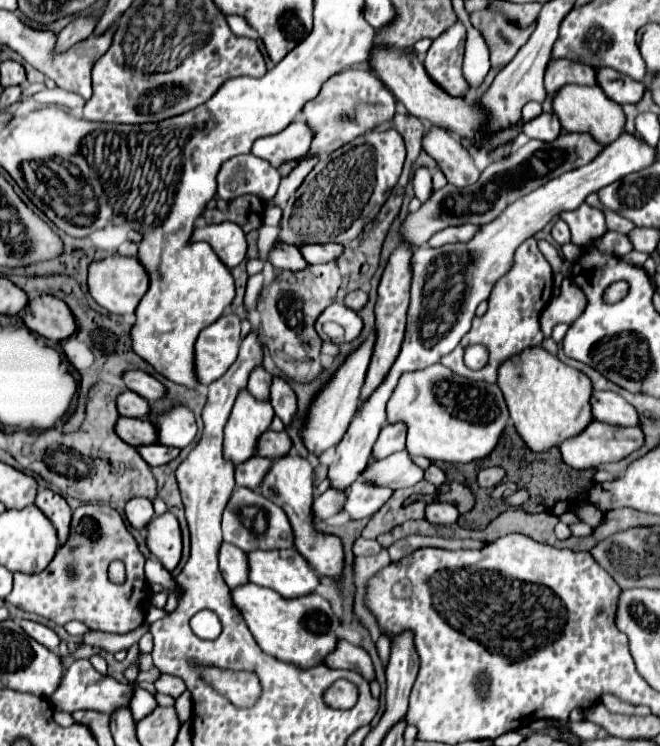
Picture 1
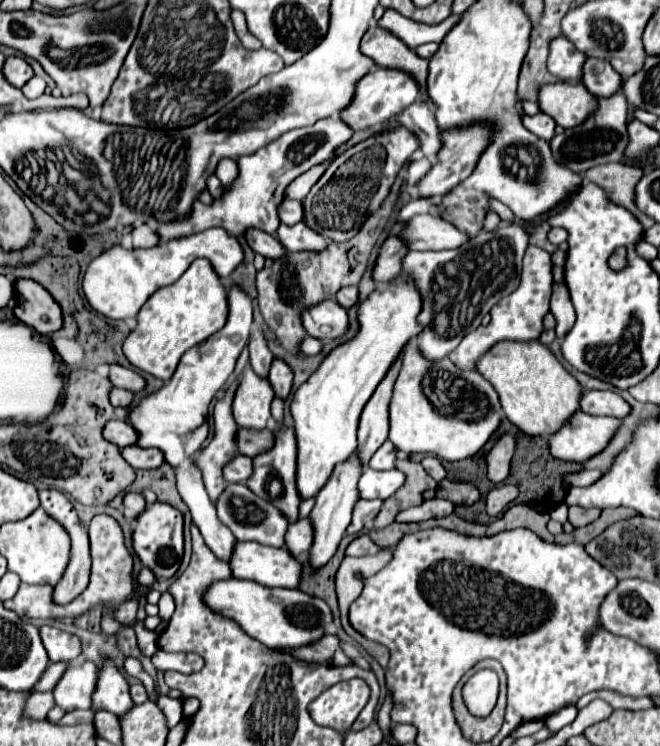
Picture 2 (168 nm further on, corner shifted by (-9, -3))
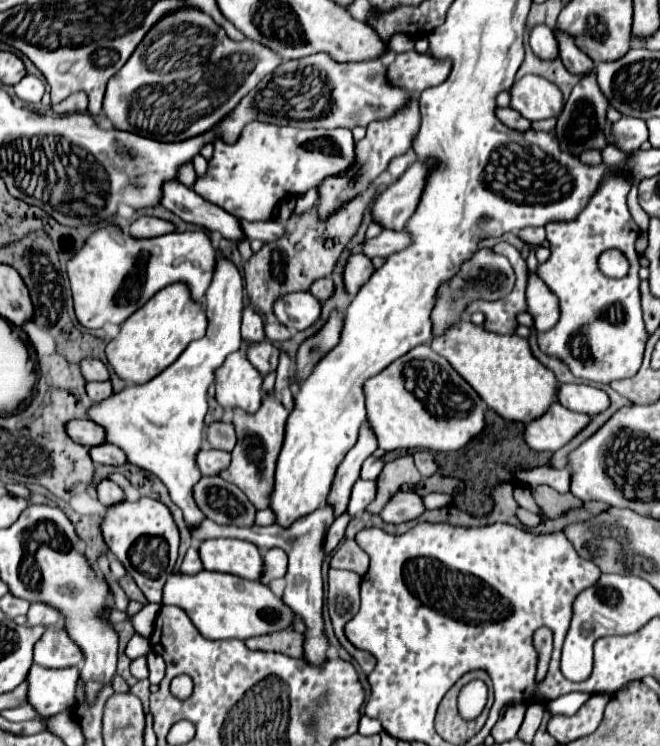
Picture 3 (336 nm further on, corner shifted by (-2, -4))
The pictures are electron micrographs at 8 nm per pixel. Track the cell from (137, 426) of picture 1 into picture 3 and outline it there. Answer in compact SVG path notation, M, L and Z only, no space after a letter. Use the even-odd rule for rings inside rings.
M81 418L81 420L69 420L65 424L69 438L75 438L75 442L91 448L97 444L105 442L105 434L103 428L99 428L95 422L91 422L89 418Z

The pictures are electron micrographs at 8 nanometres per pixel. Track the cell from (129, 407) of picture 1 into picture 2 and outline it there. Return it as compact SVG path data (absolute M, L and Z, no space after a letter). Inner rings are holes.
M112 389L112 391L110 391L110 403L112 403L114 407L130 409L132 401L134 401L134 395L132 395L130 391L126 391L126 389Z

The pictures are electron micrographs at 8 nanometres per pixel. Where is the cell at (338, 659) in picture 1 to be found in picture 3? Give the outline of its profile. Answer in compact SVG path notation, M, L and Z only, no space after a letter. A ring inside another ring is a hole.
M281 630L281 632L275 632L275 634L247 638L245 646L249 650L281 652L289 658L303 658L303 634L299 634L295 630Z

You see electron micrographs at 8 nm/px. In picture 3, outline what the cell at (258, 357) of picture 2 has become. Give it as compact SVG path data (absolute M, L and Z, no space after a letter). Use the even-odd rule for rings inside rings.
M251 306L243 308L241 336L245 340L251 340L251 342L259 342L259 340L265 338L265 334L263 334L263 316L255 308L251 308Z

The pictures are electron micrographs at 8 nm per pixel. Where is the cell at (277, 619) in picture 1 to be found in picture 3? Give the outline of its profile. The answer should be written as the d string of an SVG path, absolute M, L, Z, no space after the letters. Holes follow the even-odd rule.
M201 570L193 576L181 572L171 574L163 588L163 604L179 606L191 618L195 628L209 640L247 640L251 636L291 628L291 622L295 620L295 614L291 614L291 610L283 606L283 600L279 600L261 582L209 570Z

